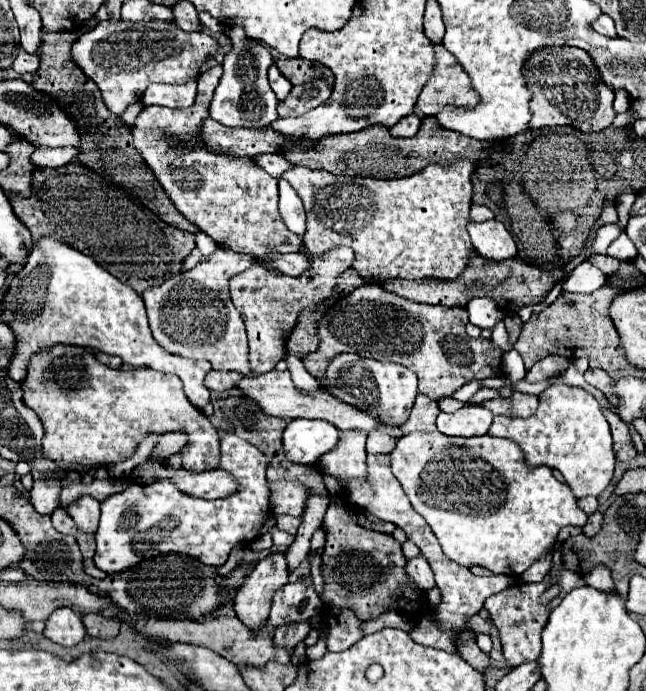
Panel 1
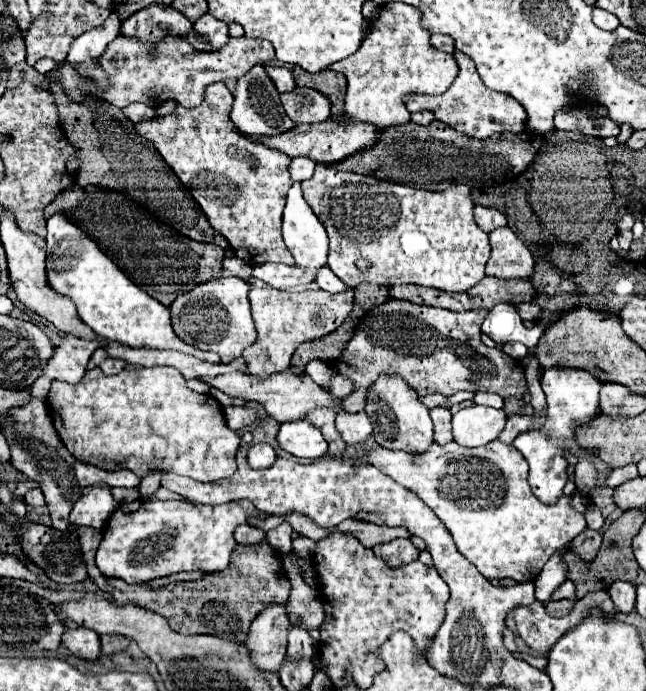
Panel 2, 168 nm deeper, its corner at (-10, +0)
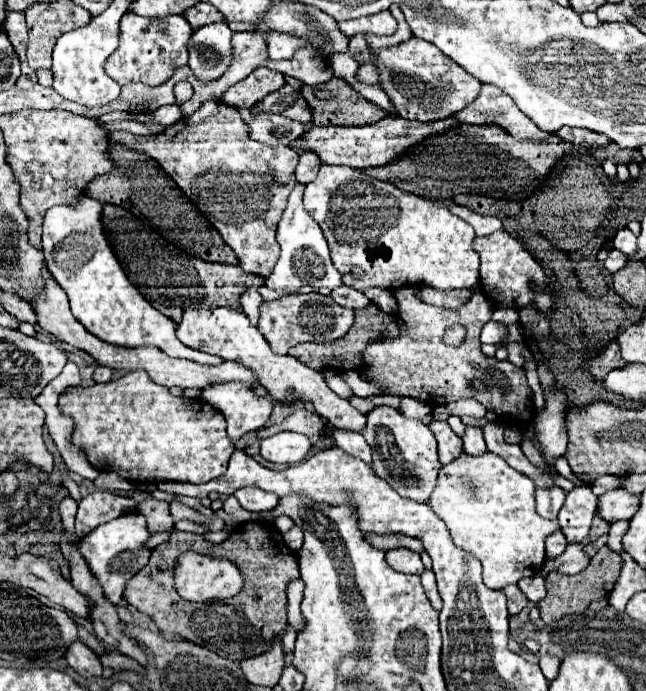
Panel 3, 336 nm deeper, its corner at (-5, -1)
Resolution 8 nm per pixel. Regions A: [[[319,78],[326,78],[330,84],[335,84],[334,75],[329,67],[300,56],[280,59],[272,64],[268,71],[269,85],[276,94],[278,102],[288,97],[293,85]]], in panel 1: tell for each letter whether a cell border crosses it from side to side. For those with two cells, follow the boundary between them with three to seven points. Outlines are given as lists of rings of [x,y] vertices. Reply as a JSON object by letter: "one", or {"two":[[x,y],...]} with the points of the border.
{"A":{"two":[[275,64],[279,72],[293,84]]}}

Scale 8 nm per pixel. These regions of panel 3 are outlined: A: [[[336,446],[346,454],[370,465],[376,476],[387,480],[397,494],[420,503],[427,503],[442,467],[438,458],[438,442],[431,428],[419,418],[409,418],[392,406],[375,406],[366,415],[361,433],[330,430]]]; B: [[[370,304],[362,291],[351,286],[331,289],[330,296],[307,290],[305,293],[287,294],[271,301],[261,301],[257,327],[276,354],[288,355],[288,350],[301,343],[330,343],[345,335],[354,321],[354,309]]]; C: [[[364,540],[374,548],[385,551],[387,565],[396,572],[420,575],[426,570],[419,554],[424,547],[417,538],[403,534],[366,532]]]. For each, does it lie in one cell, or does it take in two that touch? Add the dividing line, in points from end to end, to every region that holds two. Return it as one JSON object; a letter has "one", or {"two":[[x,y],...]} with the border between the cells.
{"A":{"two":[[361,433],[371,450],[370,465]]},"B":{"two":[[329,297],[335,302],[353,309]]},"C":{"two":[[385,551],[392,547],[404,546],[418,553]]}}

